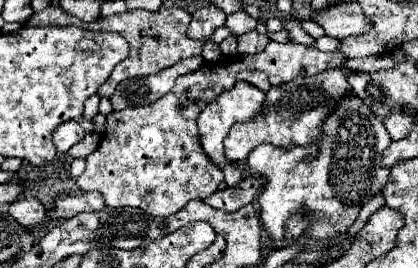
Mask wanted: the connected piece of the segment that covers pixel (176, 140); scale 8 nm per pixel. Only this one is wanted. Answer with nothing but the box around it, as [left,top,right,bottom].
[76,42,346,218]

